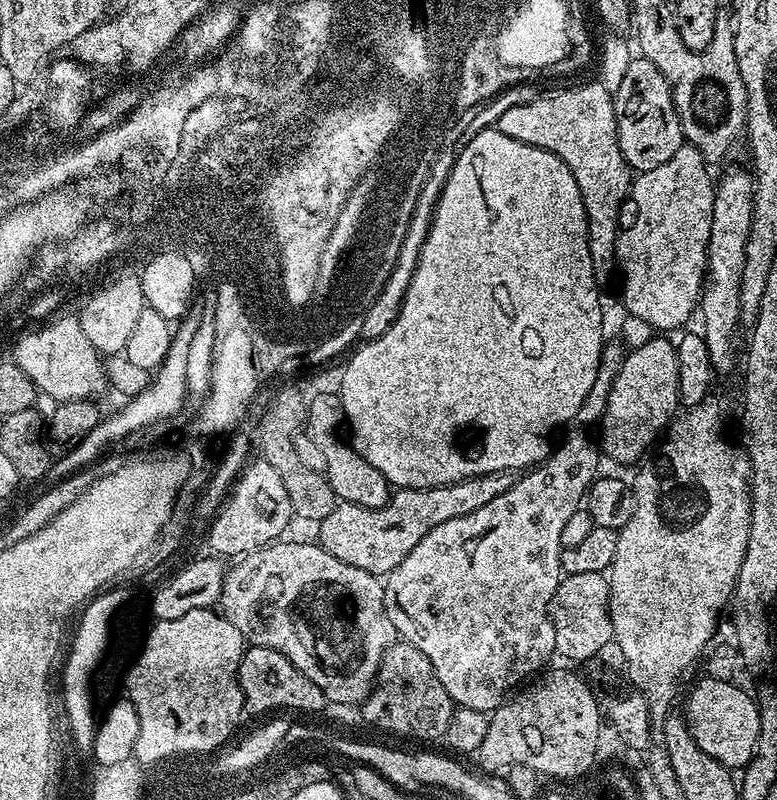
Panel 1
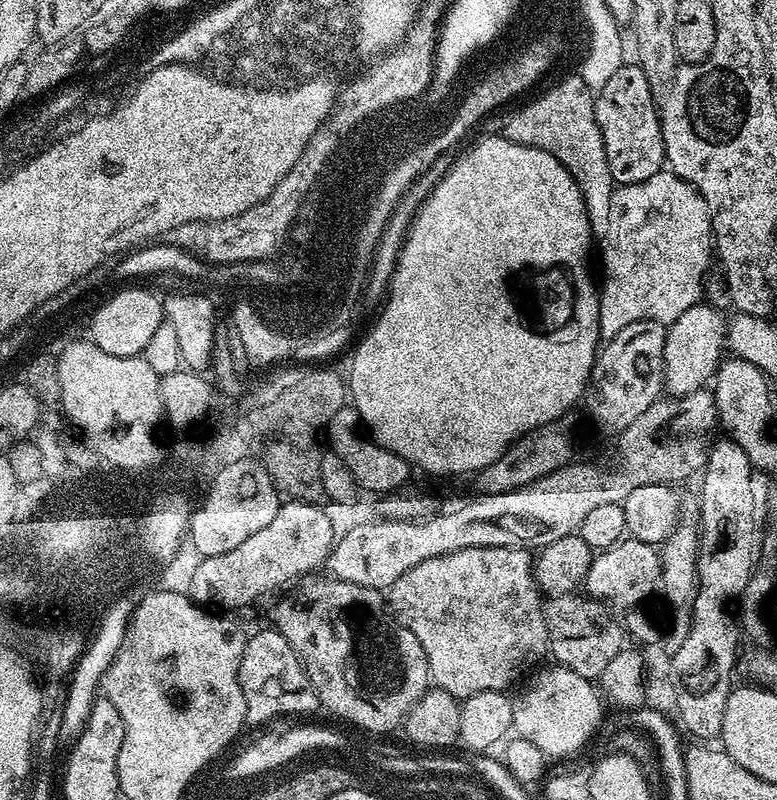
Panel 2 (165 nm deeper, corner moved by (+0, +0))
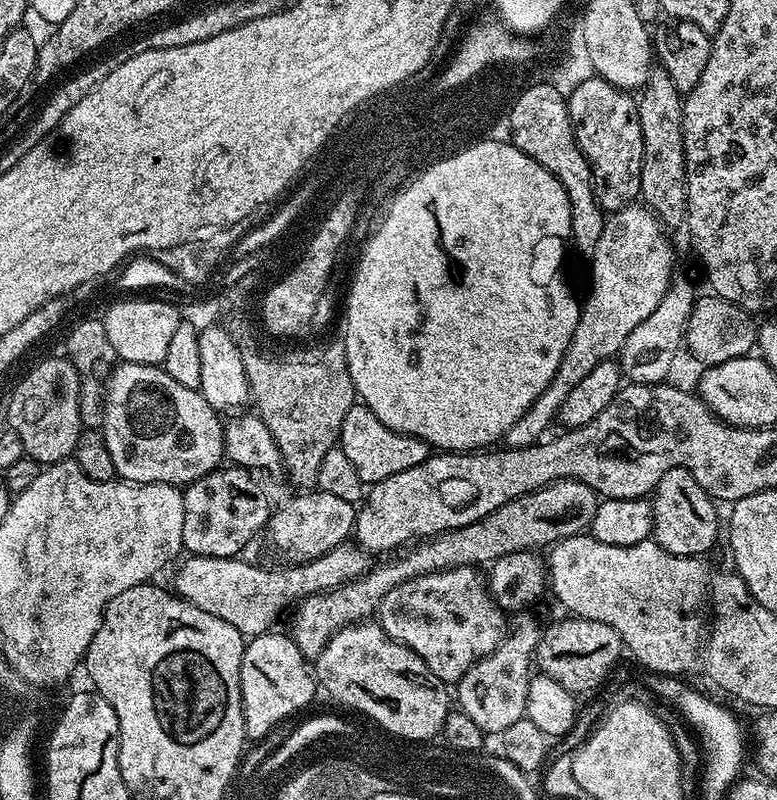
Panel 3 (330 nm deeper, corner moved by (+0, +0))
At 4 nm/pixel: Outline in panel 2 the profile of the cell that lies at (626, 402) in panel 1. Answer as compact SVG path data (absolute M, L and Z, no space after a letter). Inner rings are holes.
M707 302L690 306L686 314L678 314L674 323L667 325L666 328L663 391L672 398L701 391L715 377L716 367L720 364L725 352L725 317L720 317Z

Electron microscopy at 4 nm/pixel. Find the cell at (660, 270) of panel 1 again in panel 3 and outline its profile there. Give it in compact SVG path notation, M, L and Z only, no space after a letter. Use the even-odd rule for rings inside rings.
M640 202L611 213L605 219L602 238L590 258L592 285L588 288L588 297L583 297L580 321L570 338L570 346L566 346L566 354L546 390L534 398L531 406L502 438L507 447L525 448L537 443L552 420L554 424L557 419L566 394L570 394L594 366L613 359L624 347L626 338L630 338L630 330L634 330L638 322L646 322L658 302L662 302L676 268L676 252L663 230L660 217Z

